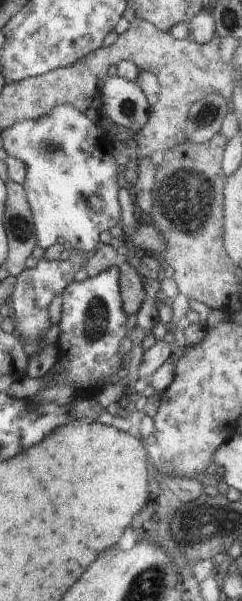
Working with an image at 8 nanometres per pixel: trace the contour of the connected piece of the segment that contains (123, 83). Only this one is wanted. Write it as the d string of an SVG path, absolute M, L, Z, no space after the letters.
M118 76L107 77L100 94L103 110L114 124L140 131L148 123L148 98L137 83Z

